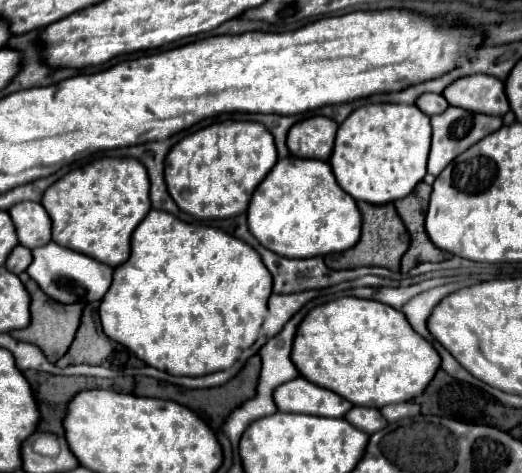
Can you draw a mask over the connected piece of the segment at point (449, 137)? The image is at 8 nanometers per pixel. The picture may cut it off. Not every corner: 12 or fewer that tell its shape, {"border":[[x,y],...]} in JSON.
{"border":[[448,107],[432,115],[428,173],[502,127],[502,117]]}

